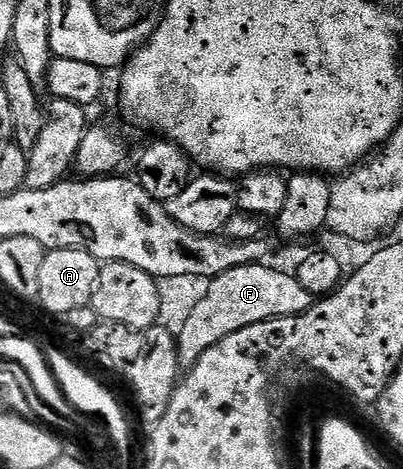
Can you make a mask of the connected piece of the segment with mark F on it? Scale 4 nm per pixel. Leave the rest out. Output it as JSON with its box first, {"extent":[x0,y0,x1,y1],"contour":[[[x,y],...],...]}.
{"extent":[175,263,314,369],"contour":[[[267,263],[241,265],[212,279],[206,297],[185,313],[180,332],[176,334],[175,349],[181,369],[194,367],[208,348],[232,332],[270,319],[302,314],[313,305],[314,296],[301,287],[297,275],[269,266]]]}

